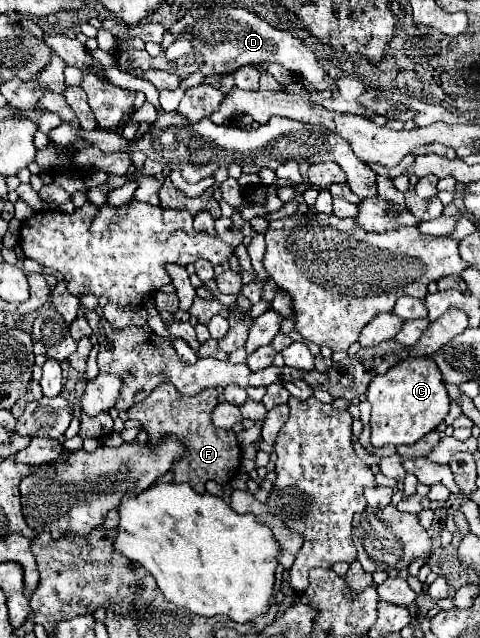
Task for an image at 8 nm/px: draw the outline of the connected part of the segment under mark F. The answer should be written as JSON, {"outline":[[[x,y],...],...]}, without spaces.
{"outline":[[[164,383],[158,385],[144,401],[128,409],[128,419],[140,421],[142,429],[148,433],[150,447],[156,447],[166,437],[176,437],[188,449],[188,453],[184,453],[174,461],[170,471],[174,473],[174,483],[188,483],[196,493],[204,491],[206,481],[226,485],[230,479],[236,477],[242,459],[242,447],[238,445],[236,433],[216,429],[210,421],[210,413],[214,411],[216,403],[218,403],[216,389],[204,389],[202,393],[188,397],[180,395],[172,385]]]}

